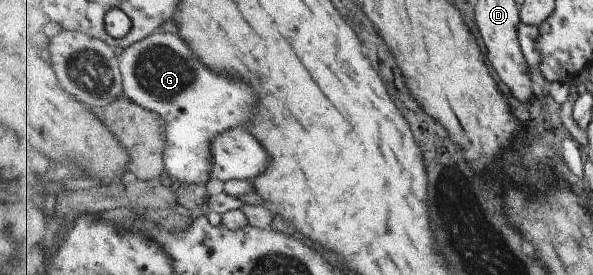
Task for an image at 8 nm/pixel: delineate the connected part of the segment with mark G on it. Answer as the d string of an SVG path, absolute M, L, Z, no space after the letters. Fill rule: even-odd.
M172 33L151 34L147 39L126 48L119 55L119 65L123 75L123 93L140 107L160 115L166 121L166 149L164 149L164 169L170 177L179 183L200 184L200 181L211 178L214 153L212 143L224 131L246 125L252 119L256 95L244 83L232 81L226 75L218 75L208 69L196 53L188 47L184 39Z

